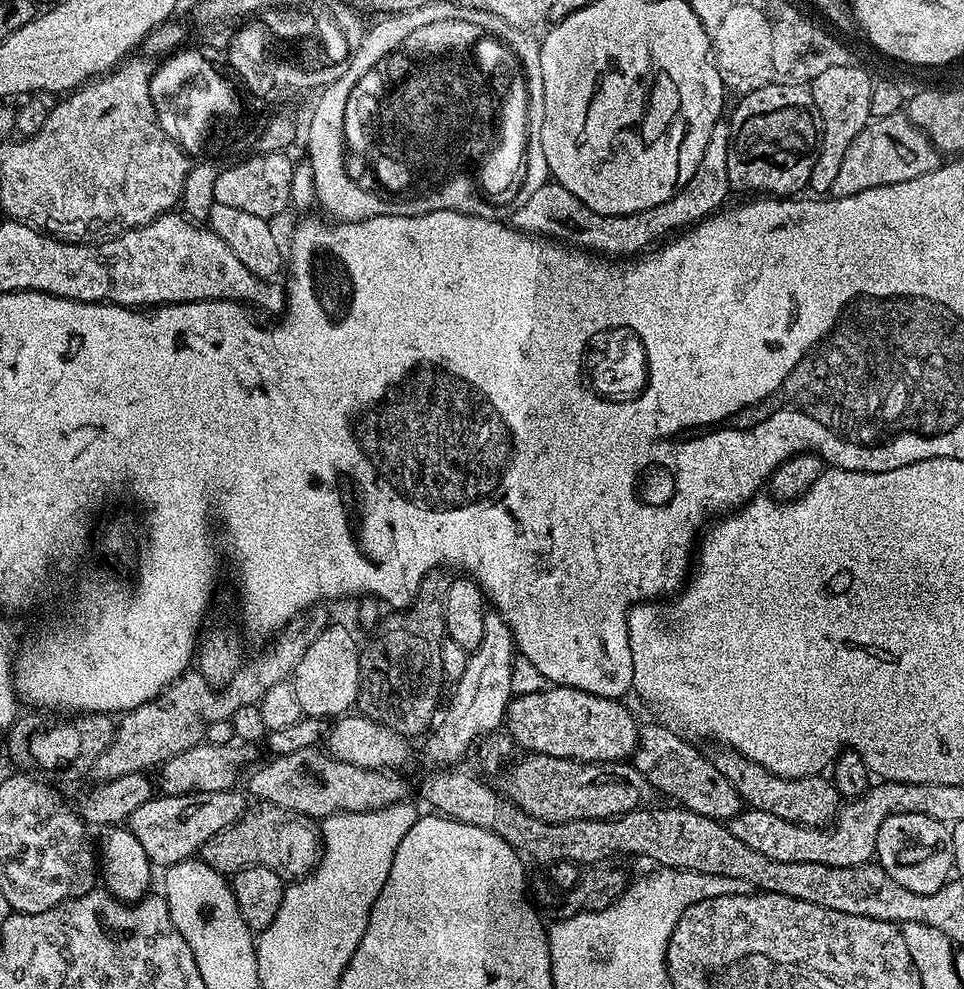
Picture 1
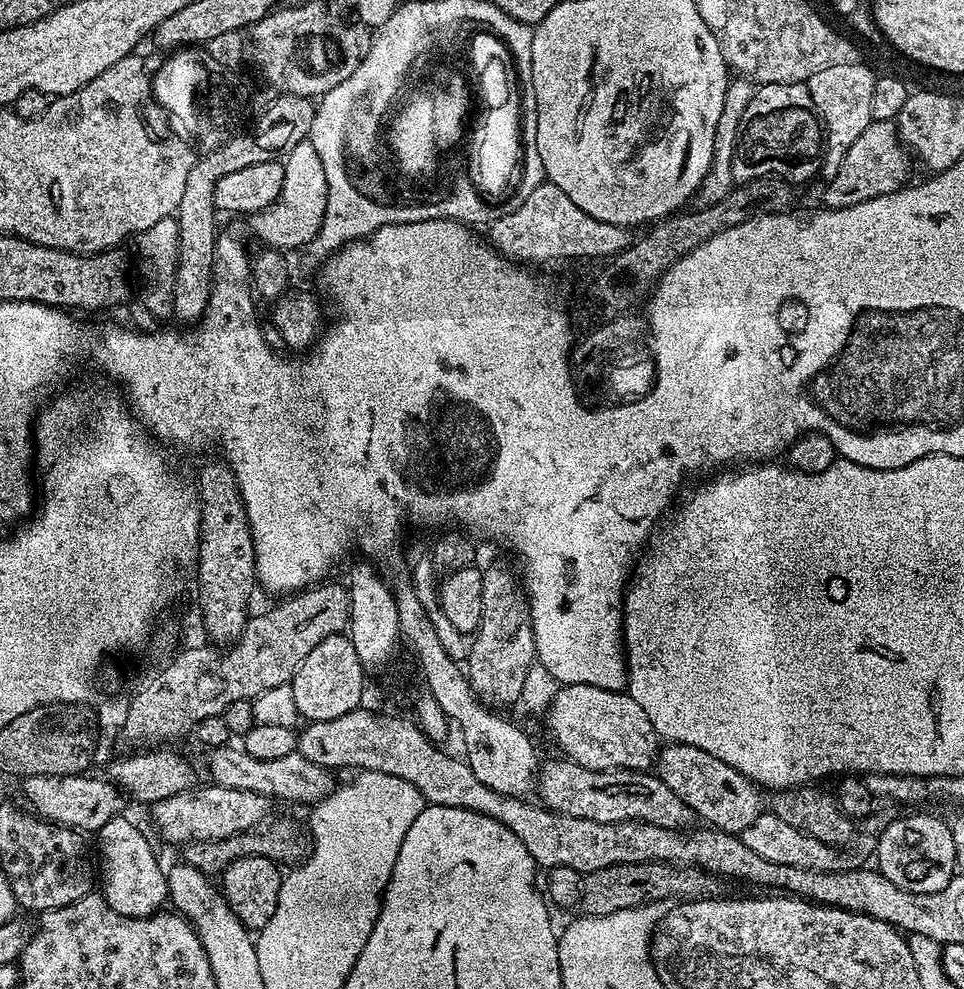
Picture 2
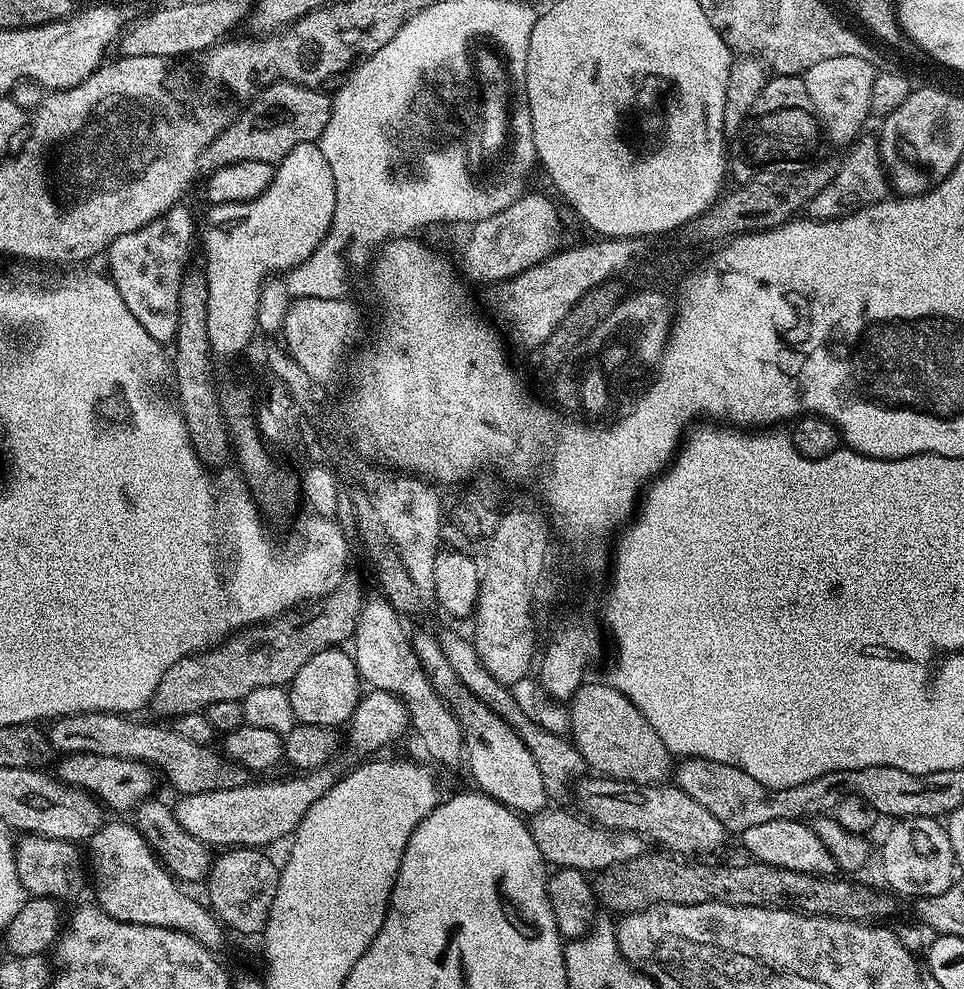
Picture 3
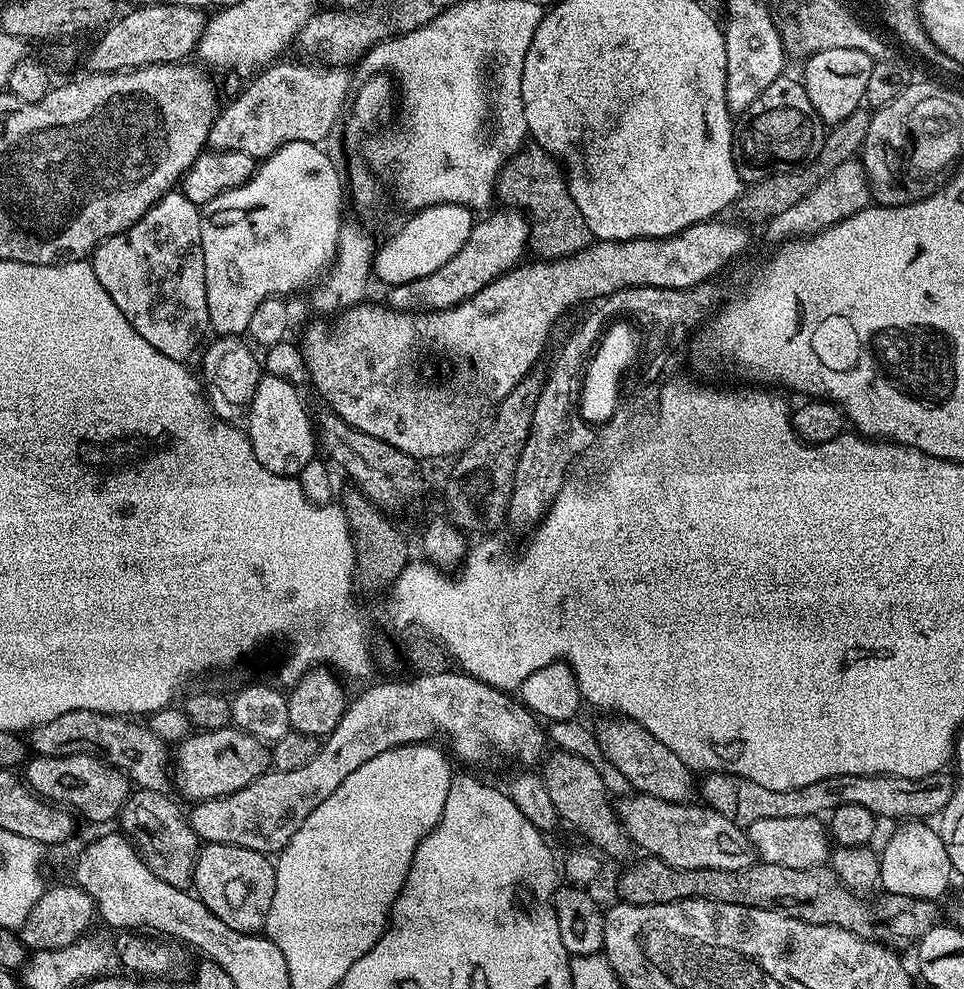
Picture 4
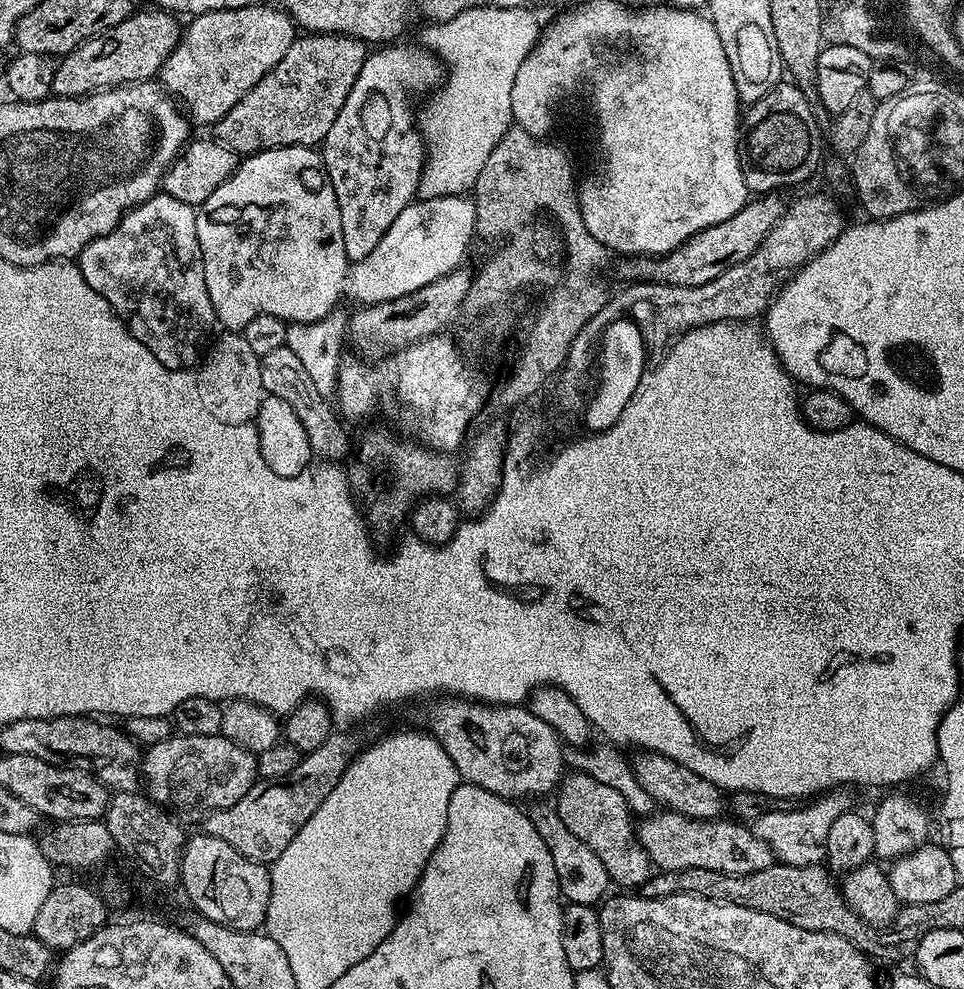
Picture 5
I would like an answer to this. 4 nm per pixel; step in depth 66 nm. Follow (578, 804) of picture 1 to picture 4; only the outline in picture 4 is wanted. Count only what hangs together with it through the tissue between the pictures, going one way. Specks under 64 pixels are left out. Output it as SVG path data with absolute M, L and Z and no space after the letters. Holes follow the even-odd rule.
M631 794L614 811L629 841L641 848L651 859L661 860L682 870L742 870L757 863L758 857L747 831L730 818L722 818L713 808L703 803L666 802L643 794Z

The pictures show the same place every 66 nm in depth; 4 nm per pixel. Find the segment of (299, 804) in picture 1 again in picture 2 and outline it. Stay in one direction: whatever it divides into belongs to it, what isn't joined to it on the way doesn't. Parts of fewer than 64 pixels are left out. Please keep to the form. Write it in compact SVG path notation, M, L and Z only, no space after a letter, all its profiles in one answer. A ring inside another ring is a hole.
M225 746L213 748L208 755L208 776L217 788L230 790L250 790L259 796L267 796L273 801L289 800L292 804L315 806L334 791L333 773L327 768L318 766L297 750L285 754L282 758L254 758L244 752L243 747Z

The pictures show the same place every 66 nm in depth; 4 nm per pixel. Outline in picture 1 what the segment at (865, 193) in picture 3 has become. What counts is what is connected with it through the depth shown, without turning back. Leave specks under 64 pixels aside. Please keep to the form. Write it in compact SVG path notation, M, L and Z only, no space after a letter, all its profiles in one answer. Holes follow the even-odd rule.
M907 111L886 114L886 118L873 118L868 125L850 142L842 166L834 181L831 195L849 196L862 194L874 186L890 186L894 182L910 182L910 178L922 178L930 170L938 170L942 163L940 149L932 145L932 140L910 117Z

